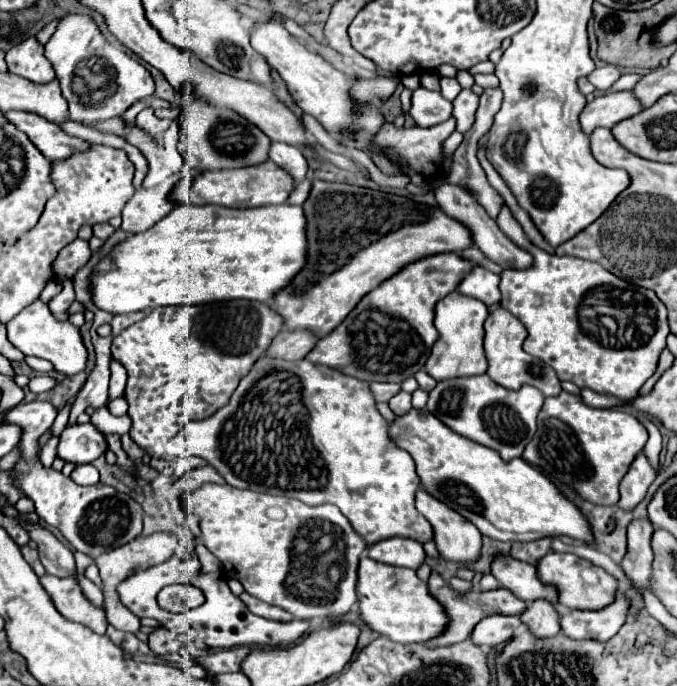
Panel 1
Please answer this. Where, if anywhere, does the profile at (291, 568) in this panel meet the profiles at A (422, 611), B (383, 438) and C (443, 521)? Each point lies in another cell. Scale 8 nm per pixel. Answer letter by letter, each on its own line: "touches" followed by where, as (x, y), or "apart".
A: touches (357, 578)
B: touches (305, 504)
C: apart

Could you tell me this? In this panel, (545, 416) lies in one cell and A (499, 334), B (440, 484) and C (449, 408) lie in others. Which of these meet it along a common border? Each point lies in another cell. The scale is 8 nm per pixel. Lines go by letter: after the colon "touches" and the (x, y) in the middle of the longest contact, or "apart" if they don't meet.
A: touches (553, 396)
B: touches (534, 466)
C: touches (536, 427)

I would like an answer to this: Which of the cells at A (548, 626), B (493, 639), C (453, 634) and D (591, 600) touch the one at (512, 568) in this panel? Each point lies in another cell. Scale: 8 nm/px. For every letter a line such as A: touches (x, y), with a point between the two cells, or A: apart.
A: touches (548, 601)
B: apart
C: touches (513, 594)
D: touches (550, 585)

